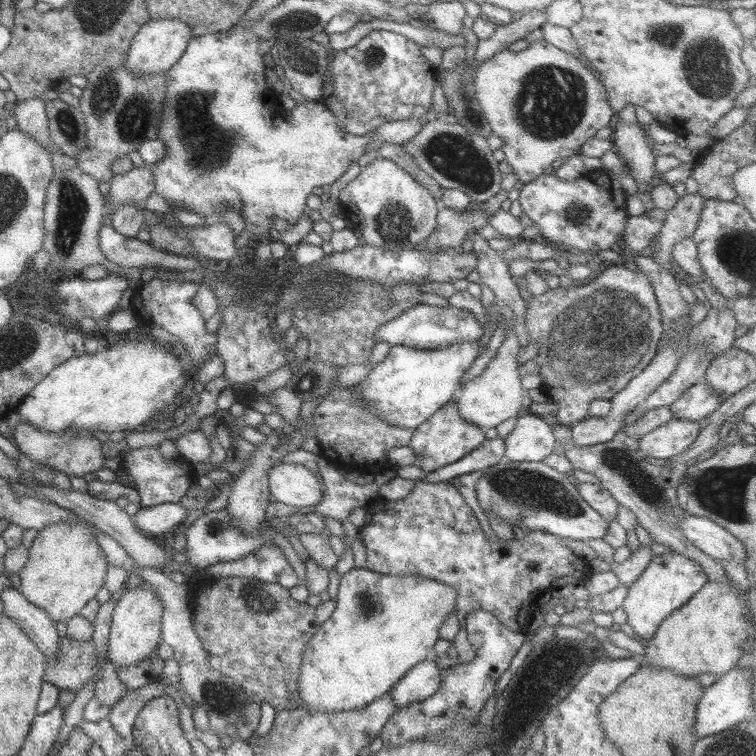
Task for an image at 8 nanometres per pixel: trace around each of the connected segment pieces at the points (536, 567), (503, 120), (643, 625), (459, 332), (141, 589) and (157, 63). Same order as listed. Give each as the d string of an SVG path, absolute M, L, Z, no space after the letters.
M417 481L408 496L395 501L375 500L375 512L365 515L364 524L358 528L365 550L365 569L379 574L417 575L442 582L455 591L454 616L460 629L450 642L457 651L456 662L467 663L475 658L475 651L467 640L464 629L465 617L473 611L483 611L492 614L500 623L511 631L526 632L531 622L532 612L539 610L537 599L531 595L542 594L549 589L584 583L592 574L587 561L567 548L559 538L552 534L526 530L520 525L513 527L513 538L503 541L499 538L487 540L487 536L480 530L472 510L465 504L457 489L449 481L427 483Z
M542 39L531 41L527 48L517 52L504 49L494 53L489 59L477 64L472 80L475 100L483 112L483 118L490 132L503 141L501 150L504 160L522 184L543 175L553 160L564 160L579 150L597 130L608 126L614 113L607 102L604 86L591 75L587 66Z
M660 552L659 555L653 555L647 567L628 586L627 593L620 605L625 612L626 623L637 636L650 639L663 618L684 605L705 581L706 576L701 568L683 555L675 552Z
M419 303L404 310L399 316L384 322L375 330L375 343L385 342L388 346L403 345L421 350L441 349L447 345L455 345L461 342L473 343L479 340L483 329L477 323L473 313L467 309L457 309L447 306L429 306Z
M145 585L125 589L111 613L106 646L106 658L115 667L127 667L147 659L160 642L161 601Z
M159 19L147 21L135 32L131 38L129 49L126 52L125 65L133 75L155 75L165 73L175 65L181 53L187 47L187 42L192 38L187 23L179 19Z

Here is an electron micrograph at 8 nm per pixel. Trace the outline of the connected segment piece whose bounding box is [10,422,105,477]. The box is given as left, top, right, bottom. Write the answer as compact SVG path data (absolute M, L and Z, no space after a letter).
M27 422L15 424L10 440L19 453L25 454L35 465L47 465L67 476L82 477L87 472L95 472L102 468L103 460L105 460L101 452L101 443L95 437L71 438L68 434L59 436L35 429Z

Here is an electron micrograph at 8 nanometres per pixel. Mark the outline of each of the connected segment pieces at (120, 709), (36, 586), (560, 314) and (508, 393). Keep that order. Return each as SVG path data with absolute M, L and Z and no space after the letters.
M161 677L155 678L155 681L149 681L139 688L127 691L114 705L111 705L106 719L119 736L129 738L135 717L137 717L141 707L150 698L164 694L165 685L161 683L160 679Z
M82 519L76 522L57 522L50 526L43 527L37 531L27 552L25 564L19 569L19 592L27 602L39 607L53 623L58 621L67 622L67 619L79 614L83 605L103 586L106 568L108 567L103 551L97 545L95 535L89 531L90 524Z
M621 263L602 268L603 272L593 282L548 288L543 294L531 296L525 301L523 325L527 331L527 342L538 345L533 359L539 366L540 389L549 392L549 401L557 404L555 419L561 426L571 426L585 420L589 402L609 401L620 392L631 378L639 375L649 364L662 336L661 316L647 275L639 269L629 270Z
M493 301L493 304L495 308L499 308L498 312L503 316L504 322L508 326L508 329L505 330L505 338L496 349L494 356L483 368L483 372L460 386L454 400L459 417L464 422L479 427L482 431L493 428L509 418L518 417L519 414L524 412L520 403L525 390L522 389L520 384L521 372L517 368L520 364L515 359L520 348L519 342L515 338L515 332L513 332L511 308L505 306L503 302Z

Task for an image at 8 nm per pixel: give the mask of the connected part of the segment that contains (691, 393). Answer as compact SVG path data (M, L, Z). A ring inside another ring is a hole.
M702 379L688 387L669 409L673 419L697 422L710 416L720 404L720 396Z

